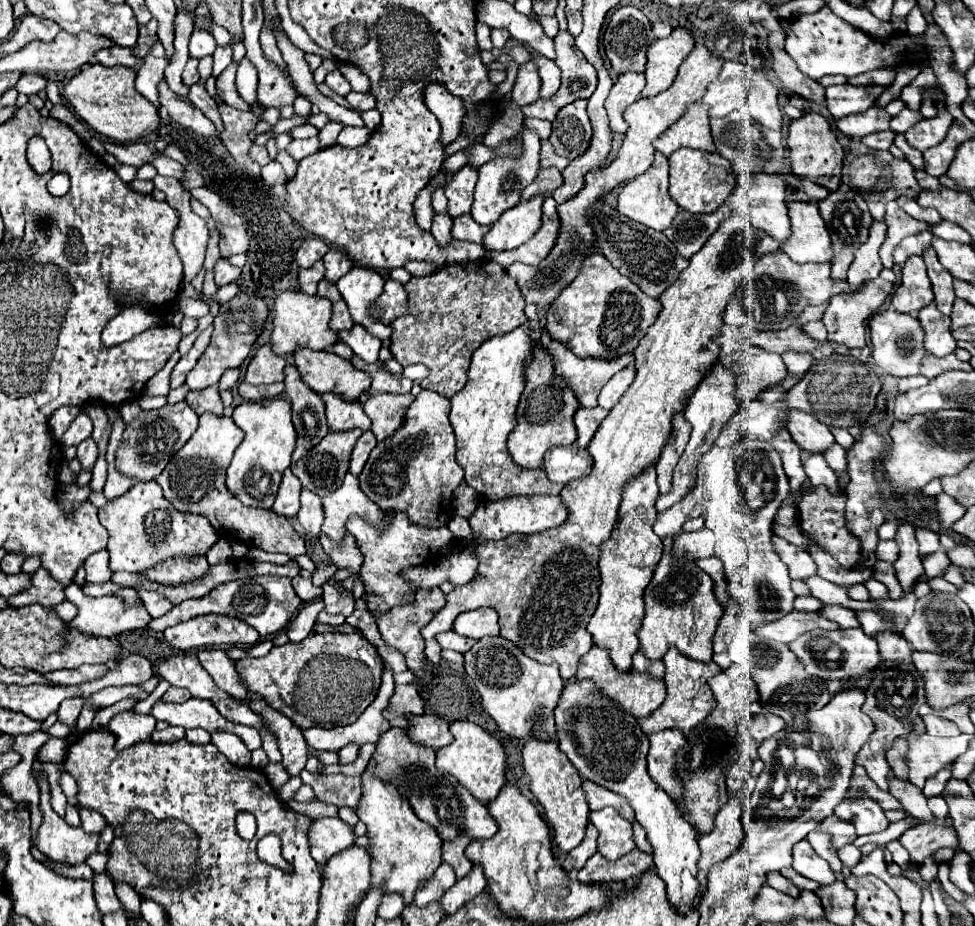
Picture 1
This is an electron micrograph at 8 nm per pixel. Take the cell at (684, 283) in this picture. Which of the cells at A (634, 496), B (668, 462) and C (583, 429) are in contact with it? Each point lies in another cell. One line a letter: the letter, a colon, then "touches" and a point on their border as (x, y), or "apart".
A: touches (600, 554)
B: touches (666, 437)
C: touches (597, 428)

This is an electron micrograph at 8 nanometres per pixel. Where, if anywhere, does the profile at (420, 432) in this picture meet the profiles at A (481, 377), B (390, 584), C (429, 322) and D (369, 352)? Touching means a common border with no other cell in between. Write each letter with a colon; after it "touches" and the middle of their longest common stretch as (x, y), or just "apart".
A: touches (455, 440)
B: touches (418, 525)
C: touches (436, 392)
D: apart

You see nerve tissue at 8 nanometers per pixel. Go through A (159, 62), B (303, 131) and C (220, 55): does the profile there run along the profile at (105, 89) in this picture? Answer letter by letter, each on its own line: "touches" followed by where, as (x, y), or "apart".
A: touches (140, 93)
B: apart
C: apart

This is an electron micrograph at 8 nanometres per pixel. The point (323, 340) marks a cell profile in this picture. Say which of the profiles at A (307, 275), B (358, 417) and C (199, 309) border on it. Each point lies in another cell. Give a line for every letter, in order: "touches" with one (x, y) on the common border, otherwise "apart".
A: touches (306, 293)
B: apart
C: apart

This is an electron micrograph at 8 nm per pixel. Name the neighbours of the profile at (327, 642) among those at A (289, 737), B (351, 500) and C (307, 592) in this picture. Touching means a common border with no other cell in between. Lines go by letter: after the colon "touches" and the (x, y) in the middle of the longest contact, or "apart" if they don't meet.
A: touches (277, 710)
B: apart
C: apart

